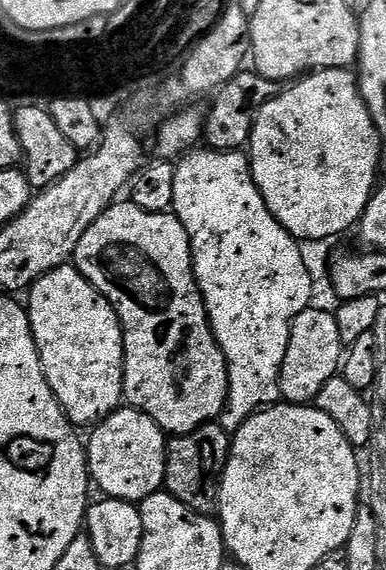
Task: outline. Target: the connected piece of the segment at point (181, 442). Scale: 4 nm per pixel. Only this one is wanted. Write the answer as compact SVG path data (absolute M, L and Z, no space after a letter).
M219 421L208 422L189 434L175 435L168 442L163 489L194 508L194 512L211 515L218 506L220 477L228 463L229 449L229 431L222 429Z

